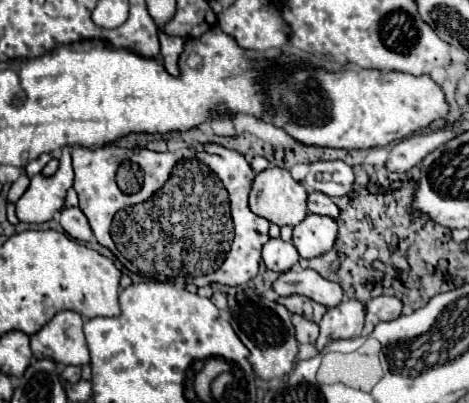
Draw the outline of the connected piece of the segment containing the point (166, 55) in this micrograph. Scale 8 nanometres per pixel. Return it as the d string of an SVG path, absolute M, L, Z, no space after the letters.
M159 30L159 44L161 44L161 56L165 60L167 72L177 76L179 74L177 60L179 60L179 54L183 52L183 40L179 36L169 36Z

